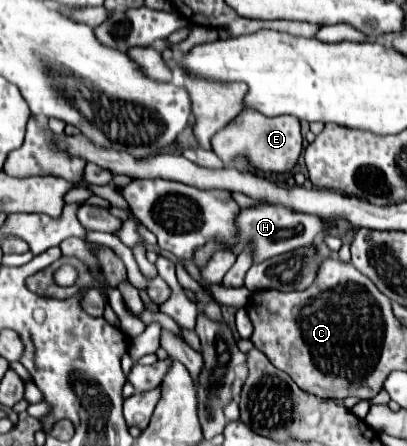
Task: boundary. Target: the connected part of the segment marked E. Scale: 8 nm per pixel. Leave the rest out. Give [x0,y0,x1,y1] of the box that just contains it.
[210,109,302,173]

